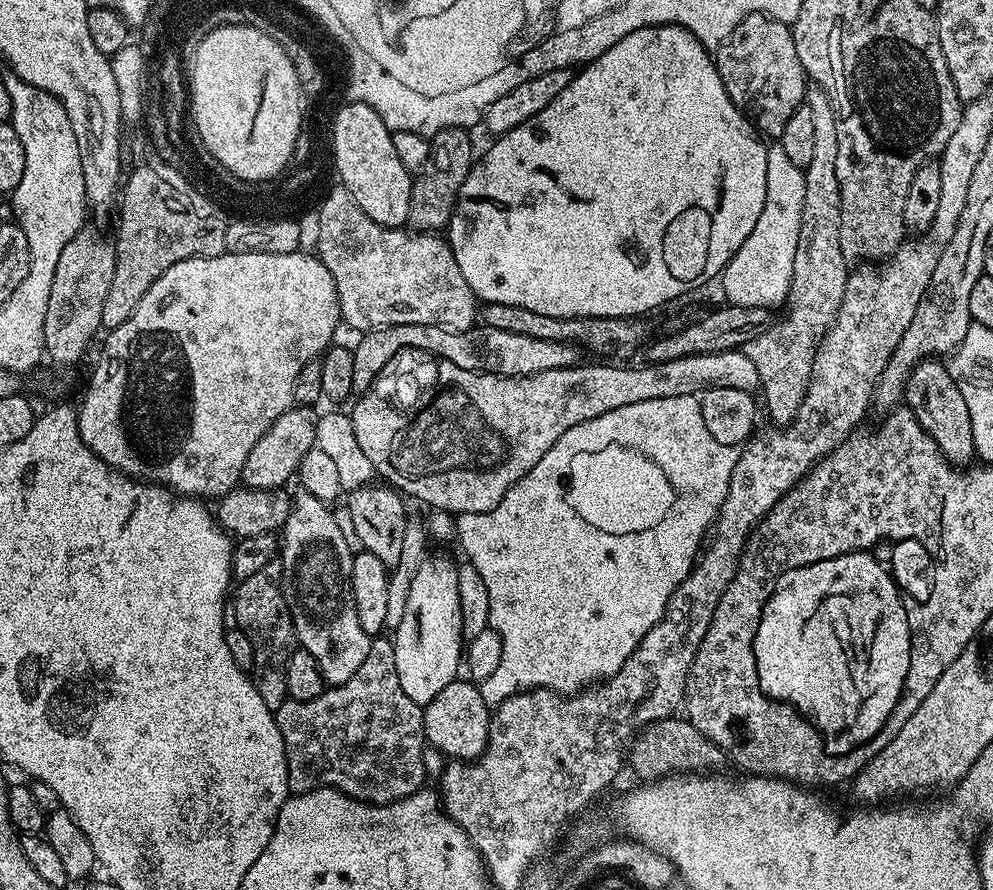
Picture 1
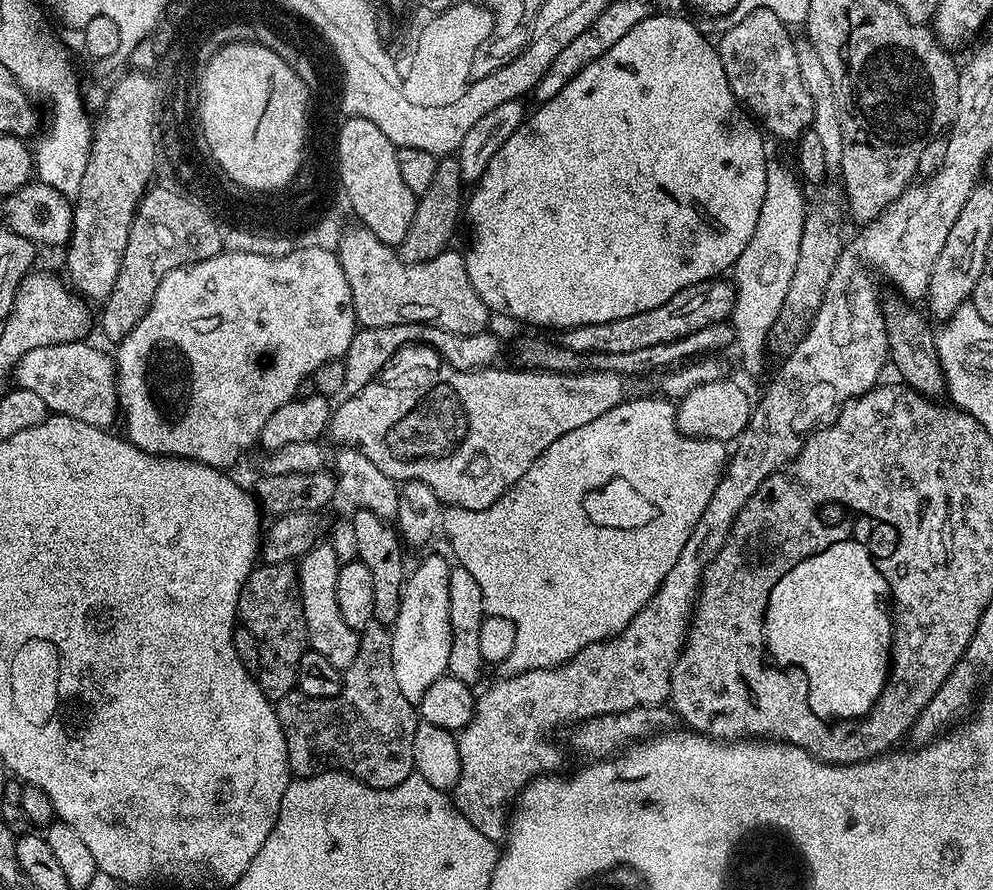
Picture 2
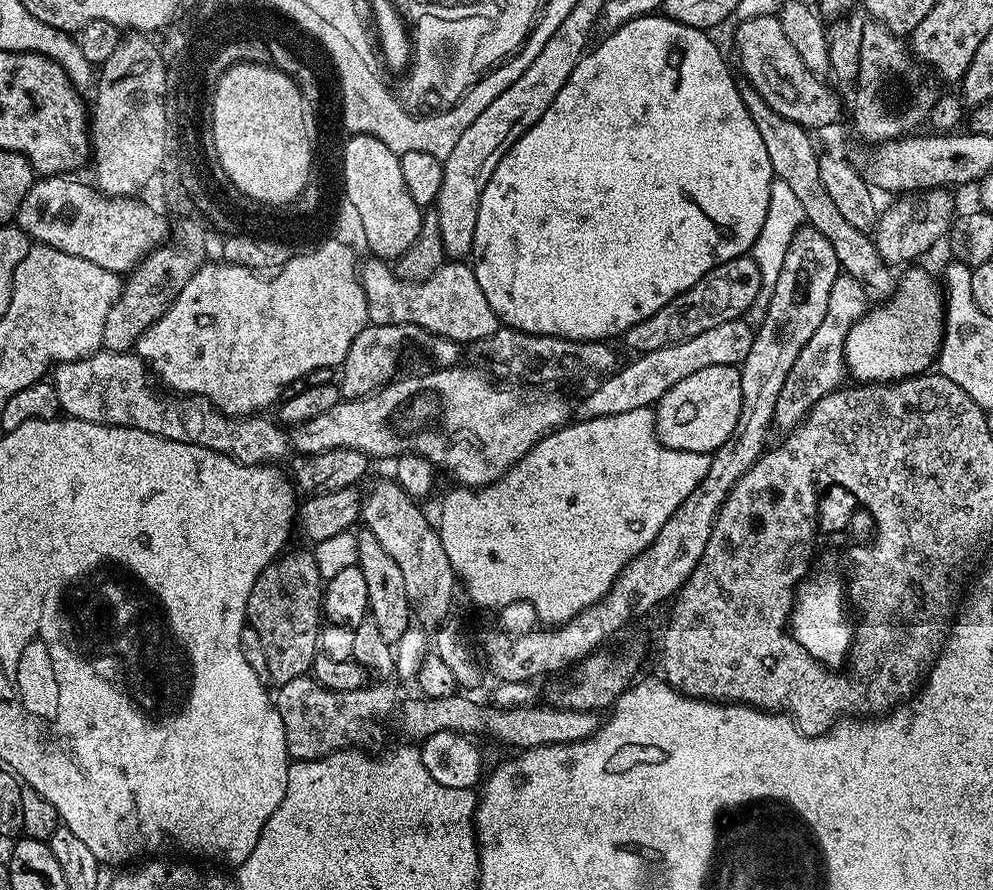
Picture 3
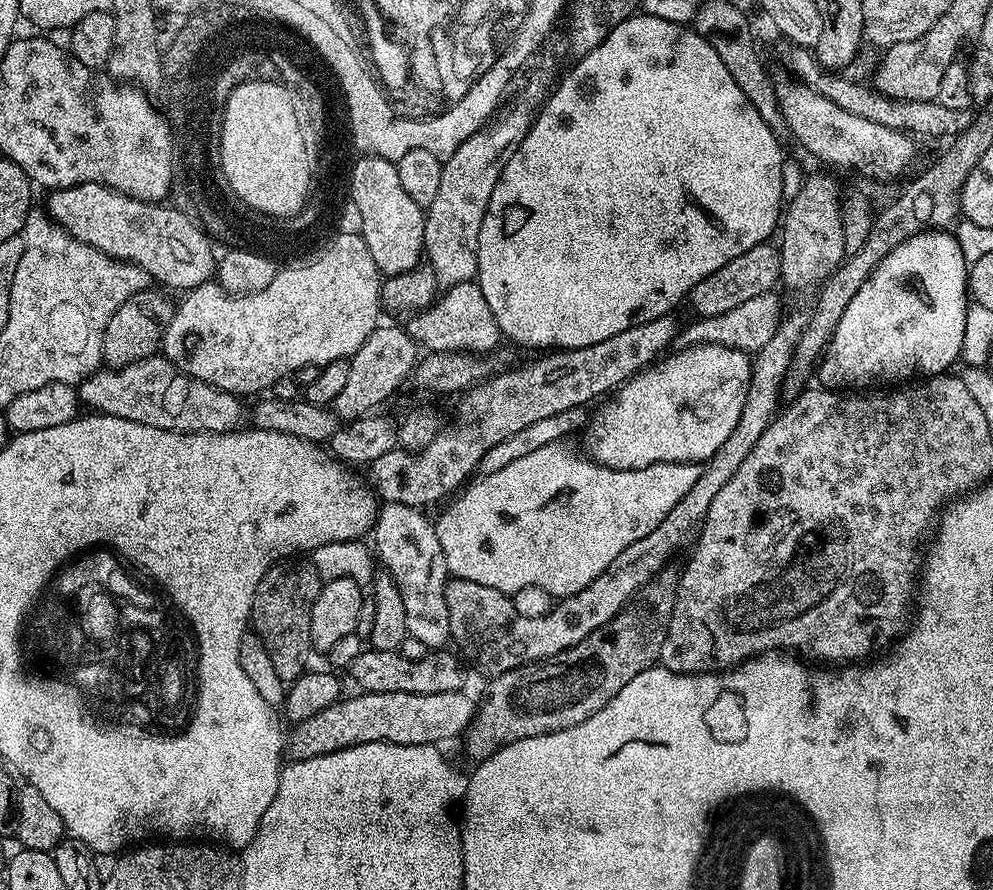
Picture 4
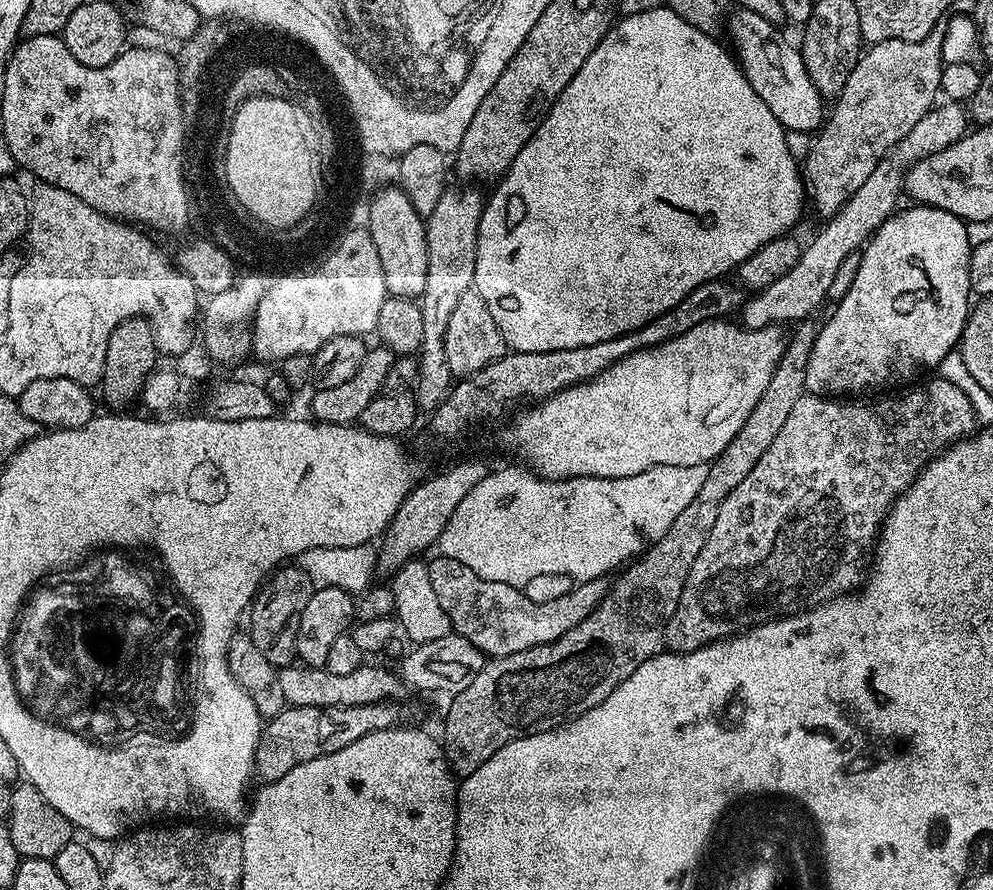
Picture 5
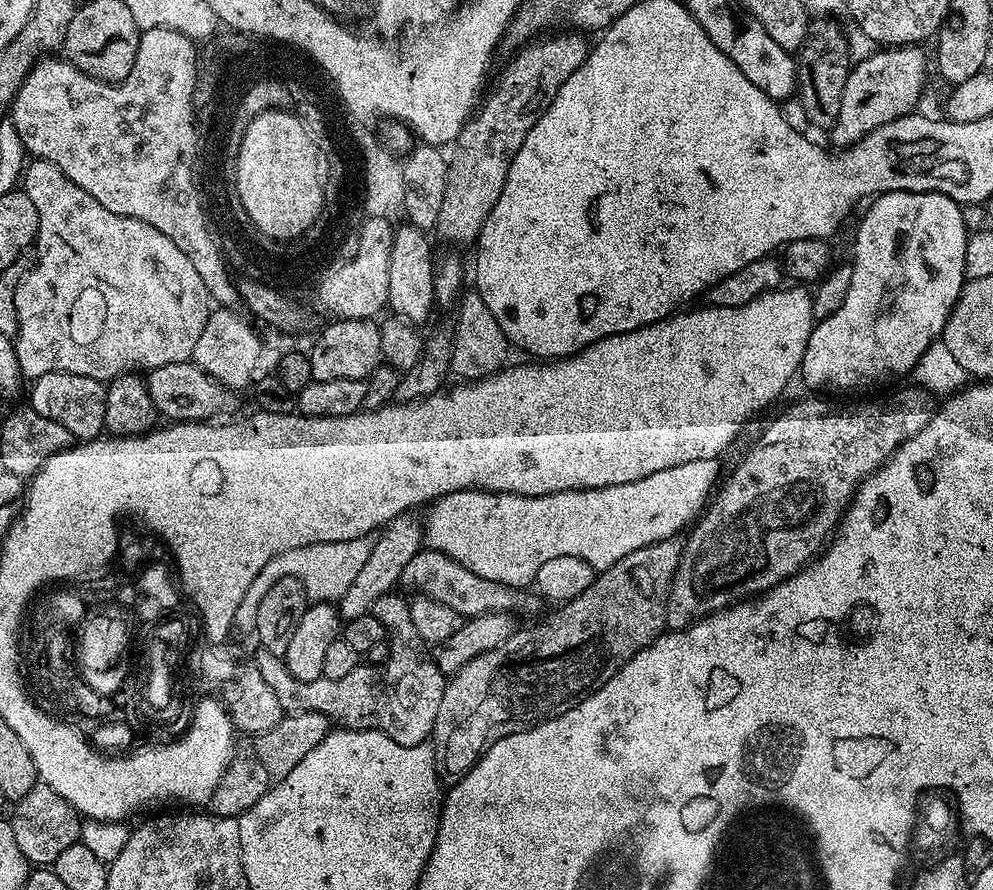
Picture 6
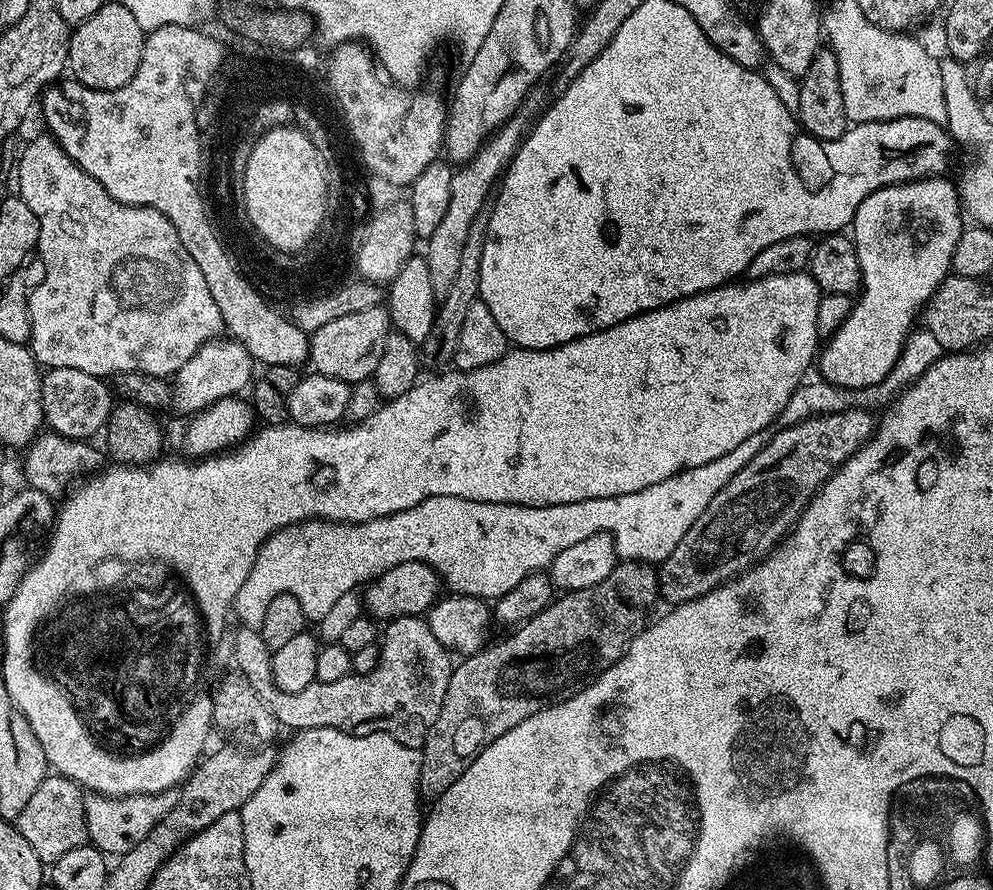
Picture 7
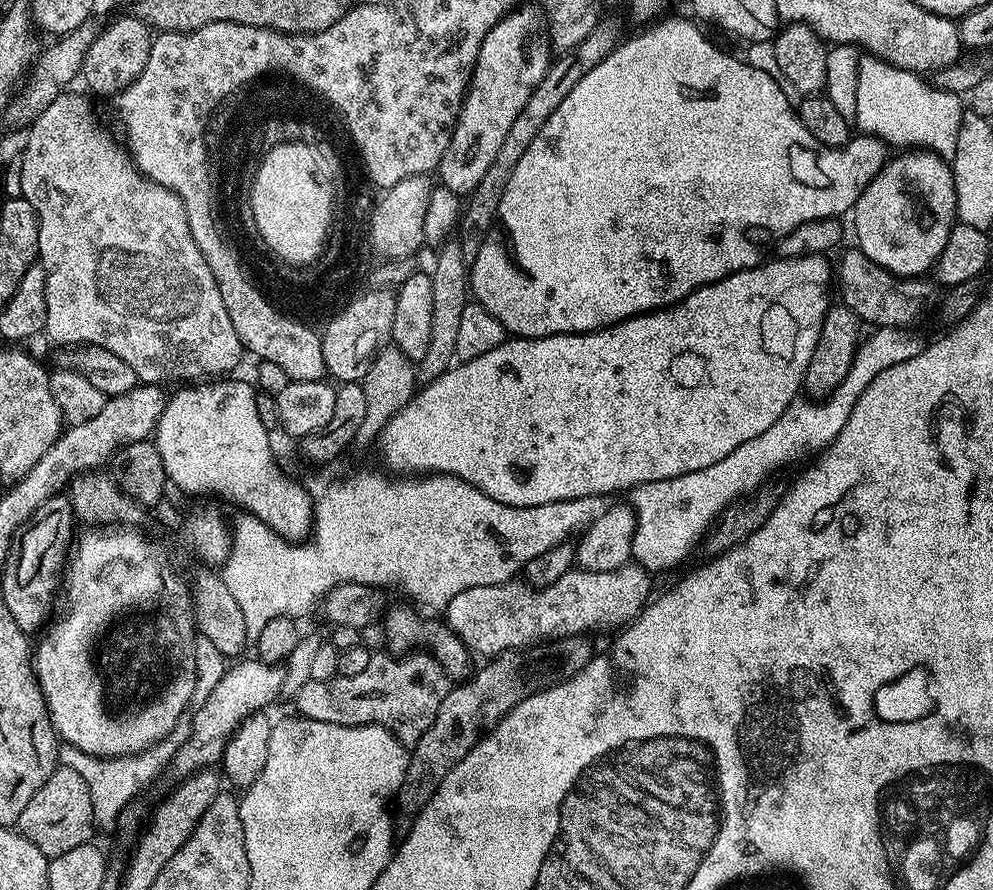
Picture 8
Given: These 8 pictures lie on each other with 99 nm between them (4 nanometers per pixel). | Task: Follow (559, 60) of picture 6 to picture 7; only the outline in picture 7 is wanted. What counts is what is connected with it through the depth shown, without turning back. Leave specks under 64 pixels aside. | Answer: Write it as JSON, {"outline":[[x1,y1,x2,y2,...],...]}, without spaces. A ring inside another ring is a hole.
{"outline":[[536,94,525,96,523,104,518,109,518,114,510,117,501,128,496,129,488,137,488,141,478,150,478,154,474,154,474,158,470,158,453,171,450,202,447,203,446,214,443,215,442,222,439,222,438,226,435,227,434,234,430,234,426,239,426,246,428,246,426,259,430,266,430,286,434,286,437,297,444,296,446,290,450,290,450,282,454,282,458,271,458,265,462,258,462,246,466,246,470,226,474,226,476,215,485,211,494,185,503,177,509,162,516,155,516,151,520,148,521,142,529,131,530,121,534,114,541,111,541,108,542,103,540,104]]}

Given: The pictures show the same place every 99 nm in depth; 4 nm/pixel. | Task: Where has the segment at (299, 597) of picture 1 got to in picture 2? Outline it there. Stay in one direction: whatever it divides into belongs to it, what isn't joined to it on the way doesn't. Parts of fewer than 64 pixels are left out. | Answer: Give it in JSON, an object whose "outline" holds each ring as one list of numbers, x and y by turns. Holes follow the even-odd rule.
{"outline":[[321,542,300,557,298,571,300,601,306,618,311,651,322,654,322,658,326,658,326,662,330,662,335,668,348,670,355,665,352,664,355,660,357,663,361,655,362,636,350,626,346,626,346,621,342,618,342,610,338,608,338,570,341,563,338,554,334,554,331,543]]}

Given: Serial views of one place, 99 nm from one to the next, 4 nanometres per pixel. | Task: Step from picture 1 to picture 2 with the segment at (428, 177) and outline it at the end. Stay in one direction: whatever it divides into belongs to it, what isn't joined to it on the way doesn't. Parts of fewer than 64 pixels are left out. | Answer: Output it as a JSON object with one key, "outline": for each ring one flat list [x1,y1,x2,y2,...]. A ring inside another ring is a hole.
{"outline":[[444,158,434,170,434,178,424,193,418,196,414,210,414,222,406,230,406,238,398,245,400,256,405,264,426,262,449,247,452,235,456,232,456,223,462,220,462,196,460,191,466,188,466,182,460,173,460,162,456,158]]}

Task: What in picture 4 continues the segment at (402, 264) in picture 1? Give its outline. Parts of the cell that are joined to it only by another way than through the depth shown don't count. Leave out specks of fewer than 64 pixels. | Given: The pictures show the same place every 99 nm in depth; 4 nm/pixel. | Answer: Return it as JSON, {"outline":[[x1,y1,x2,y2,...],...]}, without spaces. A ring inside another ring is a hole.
{"outline":[[467,280,453,288,445,288,433,299,432,305,423,312,415,313,407,321,406,331,421,349,428,352,478,352,481,354,492,354,501,347,502,337,500,327,494,318,494,310,486,303,479,284]]}

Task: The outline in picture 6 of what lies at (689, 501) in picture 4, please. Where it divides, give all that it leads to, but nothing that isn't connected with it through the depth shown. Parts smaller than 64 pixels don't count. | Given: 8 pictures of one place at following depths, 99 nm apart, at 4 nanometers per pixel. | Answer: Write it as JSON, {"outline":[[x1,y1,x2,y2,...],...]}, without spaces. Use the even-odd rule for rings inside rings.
{"outline":[[424,546,414,554,406,568,402,571,399,583,413,588,413,593,428,596,434,602,442,602,442,606,450,606,461,618,481,616,487,612,525,612,532,616,539,610,542,600,539,595,528,590,511,588,502,582,490,582,486,578,478,578,474,570,466,570,462,562,454,562,446,554],[532,595,532,596,531,596]]}

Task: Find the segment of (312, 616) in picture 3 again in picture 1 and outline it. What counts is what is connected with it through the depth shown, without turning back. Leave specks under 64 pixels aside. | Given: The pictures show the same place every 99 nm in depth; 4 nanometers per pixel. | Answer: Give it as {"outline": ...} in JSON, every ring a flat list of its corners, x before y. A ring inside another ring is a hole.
{"outline":[[274,559,262,566,258,574,250,574,250,578,239,581,230,600,231,611,232,608,236,611,235,627,240,628,242,634,250,638,250,646,254,646,254,666,250,670,252,684,258,694,262,694,262,702,266,702,266,706,273,710,290,699,286,686,286,666,298,647,296,627,288,609,288,597,284,595,283,574,284,568,279,559]]}

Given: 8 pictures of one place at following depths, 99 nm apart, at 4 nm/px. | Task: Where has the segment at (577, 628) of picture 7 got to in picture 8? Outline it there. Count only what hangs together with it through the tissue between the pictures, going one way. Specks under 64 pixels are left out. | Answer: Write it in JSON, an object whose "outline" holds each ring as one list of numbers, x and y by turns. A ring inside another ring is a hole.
{"outline":[[584,634,561,636,535,646,502,652,500,655,493,656,487,662,484,662,484,665,477,672,475,669,467,678,461,679,457,683,460,684,457,688,456,685,449,687,446,698,442,698,442,706,438,706,438,714,434,718,434,722,430,722,430,730,426,730,426,734,422,734,422,738,418,738,418,742,411,745,406,774,402,778,402,786,396,792,394,801,394,808,398,813,399,827,400,824,401,829,404,830,412,827,412,821,416,819,417,814,431,802,438,786,442,786,442,778,446,778,448,772,453,772,462,762,462,758,466,758,469,750,475,748,482,737,491,732,503,720,506,713,514,710,514,706,518,706,535,692,552,688,554,685,566,682,578,675,591,662,594,655,594,649,592,649,592,644,588,640,591,639]]}

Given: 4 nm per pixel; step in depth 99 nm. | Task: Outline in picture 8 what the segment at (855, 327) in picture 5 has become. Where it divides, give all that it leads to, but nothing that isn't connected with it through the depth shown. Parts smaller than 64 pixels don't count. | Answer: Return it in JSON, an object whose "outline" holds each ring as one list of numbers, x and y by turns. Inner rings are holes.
{"outline":[[908,150,905,156,889,159,876,177,862,190,856,207,850,213,852,224,856,227,855,243,870,258,887,272,901,278,912,278,917,274,933,271,936,259,950,238,950,230,957,223,956,191,952,177,952,165,949,161,927,150]]}

